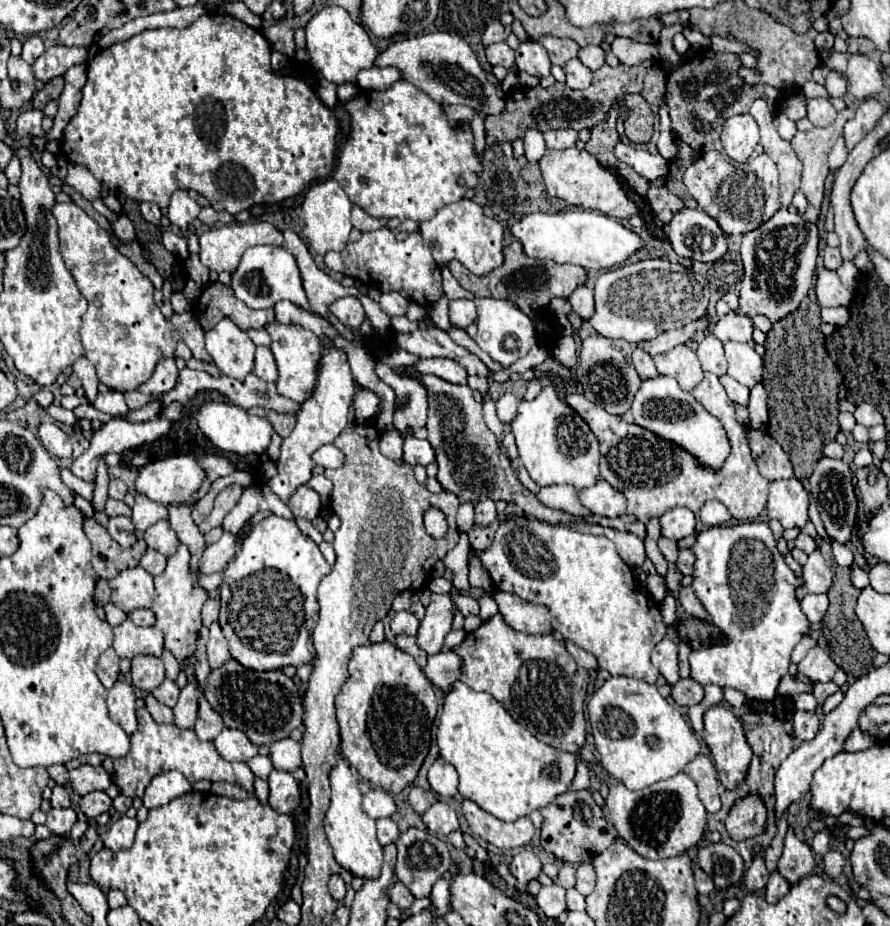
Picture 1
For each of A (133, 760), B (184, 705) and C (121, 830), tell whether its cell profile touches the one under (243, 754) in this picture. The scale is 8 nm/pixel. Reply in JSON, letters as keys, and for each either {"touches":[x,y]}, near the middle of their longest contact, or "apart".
{"A":{"touches":[223,757]},"B":"apart","C":"apart"}

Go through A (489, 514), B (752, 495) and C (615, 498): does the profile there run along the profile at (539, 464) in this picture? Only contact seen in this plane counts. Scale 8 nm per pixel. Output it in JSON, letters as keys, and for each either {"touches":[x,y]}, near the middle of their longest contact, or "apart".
{"A":"apart","B":{"touches":[590,431]},"C":{"touches":[590,486]}}

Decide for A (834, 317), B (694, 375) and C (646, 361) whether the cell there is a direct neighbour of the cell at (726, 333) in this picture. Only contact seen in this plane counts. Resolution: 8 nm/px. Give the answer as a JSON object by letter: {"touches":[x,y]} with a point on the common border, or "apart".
{"A":"apart","B":"apart","C":"apart"}

